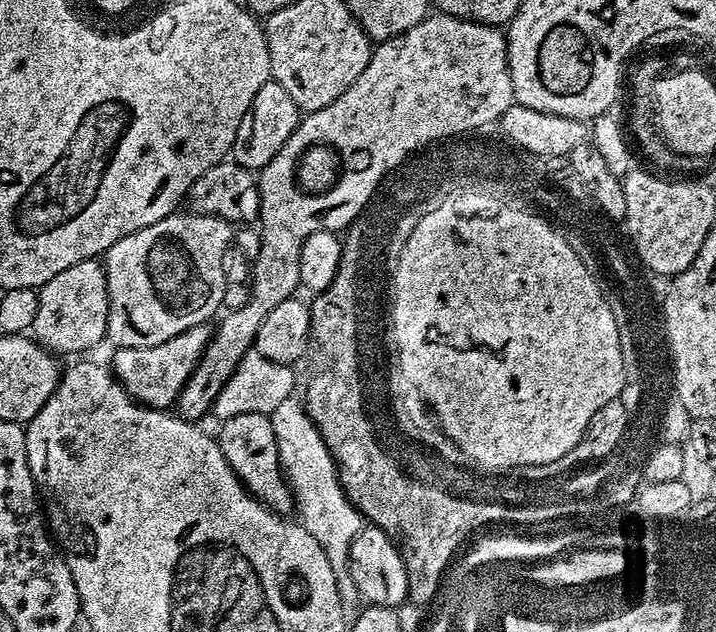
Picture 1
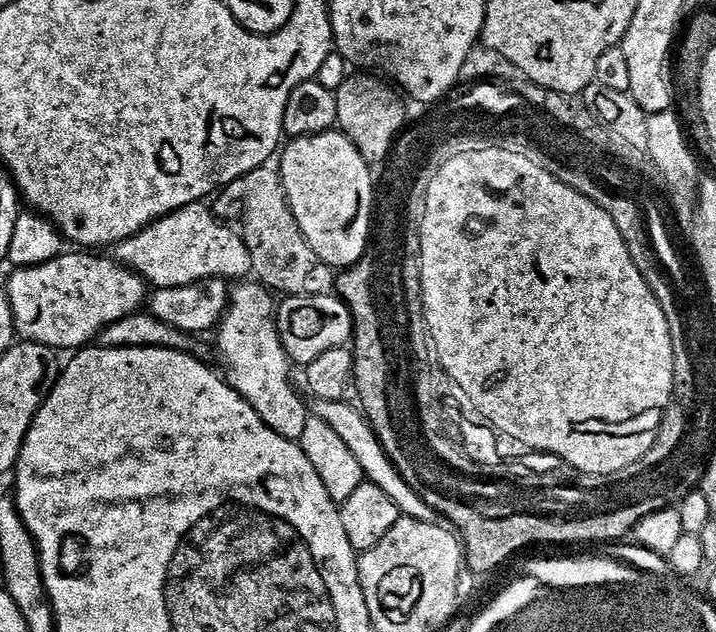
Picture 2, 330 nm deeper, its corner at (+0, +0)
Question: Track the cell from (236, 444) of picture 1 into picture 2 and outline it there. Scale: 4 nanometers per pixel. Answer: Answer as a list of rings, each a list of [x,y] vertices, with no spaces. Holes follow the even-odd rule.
[[[248,282],[237,283],[231,289],[227,311],[218,325],[220,356],[228,364],[244,364],[240,368],[238,391],[250,402],[250,406],[254,406],[262,422],[266,422],[274,434],[282,434],[282,438],[299,442],[302,430],[306,430],[306,422],[310,419],[310,408],[288,381],[294,365],[280,340],[280,327],[276,324],[277,301],[263,284],[244,283]]]

